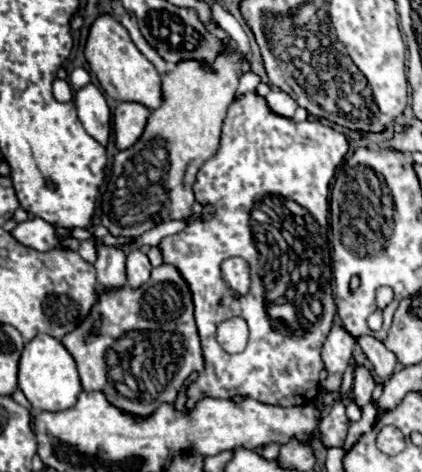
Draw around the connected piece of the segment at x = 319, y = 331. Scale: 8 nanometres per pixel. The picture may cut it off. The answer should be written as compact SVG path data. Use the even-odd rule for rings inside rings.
M254 91L230 105L220 135L220 147L200 167L194 185L196 201L202 205L212 203L216 215L210 221L186 225L184 231L164 237L158 245L164 263L174 265L190 287L194 317L204 357L208 359L202 379L186 387L186 409L192 409L192 405L204 397L232 399L240 395L280 407L306 405L316 399L320 391L318 375L324 369L320 351L336 317L336 303L330 287L330 253L314 251L312 247L296 251L294 245L320 245L320 249L328 245L326 219L330 179L346 151L348 141L342 133L316 119L294 123L292 119L278 117ZM288 201L296 201L306 213L292 213L290 207L286 207ZM306 215L318 223L320 229L308 229ZM238 255L250 263L250 291L236 299L234 291L222 279L220 263ZM288 301L298 311L298 317L268 317L268 307ZM236 315L250 327L250 345L244 353L230 355L216 343L216 327L220 321Z

